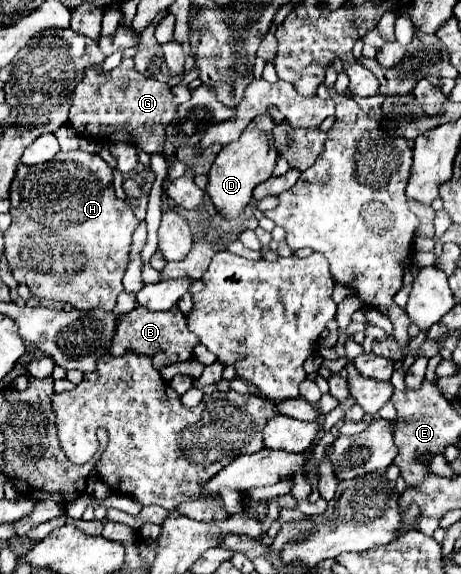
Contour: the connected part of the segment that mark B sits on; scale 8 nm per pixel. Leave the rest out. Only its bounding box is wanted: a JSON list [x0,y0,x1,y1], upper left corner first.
[109,305,199,369]

